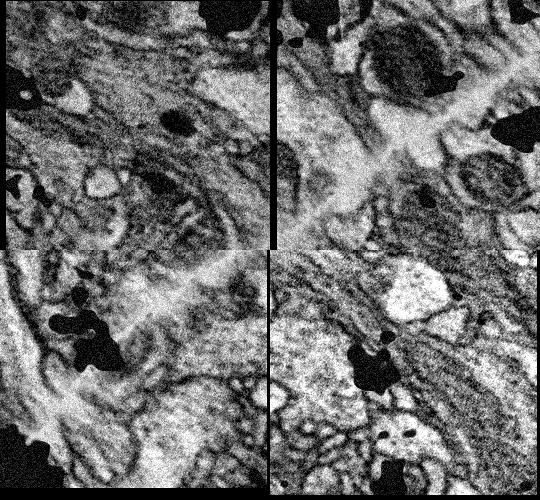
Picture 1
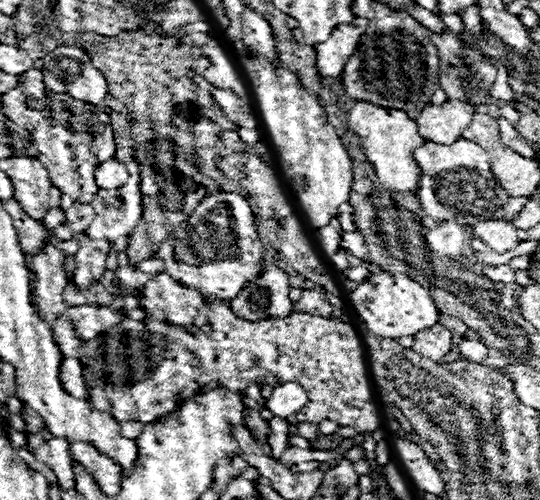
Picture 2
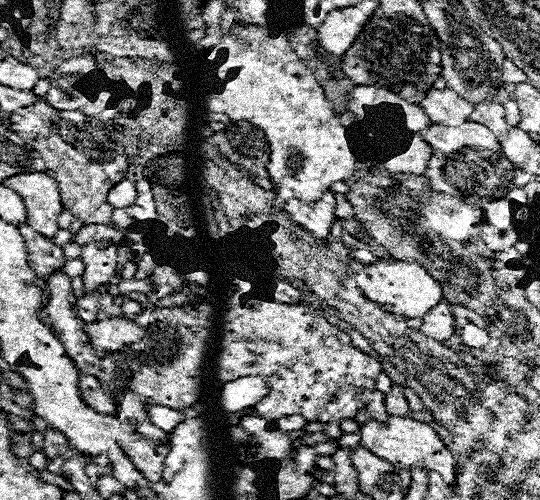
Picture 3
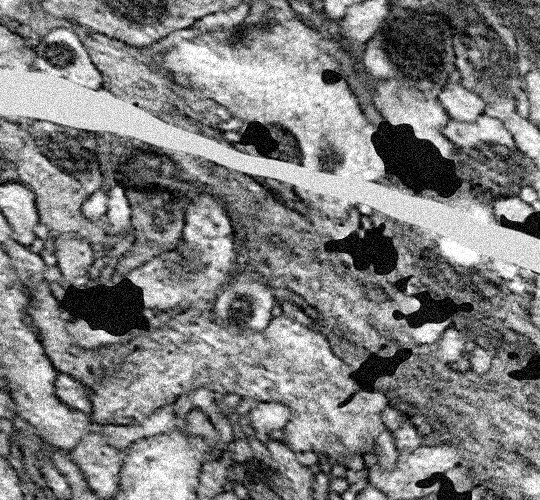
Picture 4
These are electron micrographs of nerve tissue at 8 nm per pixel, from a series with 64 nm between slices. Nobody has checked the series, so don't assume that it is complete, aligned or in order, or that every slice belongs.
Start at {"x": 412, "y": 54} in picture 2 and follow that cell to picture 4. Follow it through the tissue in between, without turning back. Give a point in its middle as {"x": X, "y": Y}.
{"x": 414, "y": 43}

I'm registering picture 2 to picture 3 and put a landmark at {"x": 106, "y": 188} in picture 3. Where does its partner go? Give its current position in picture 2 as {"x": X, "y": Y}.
{"x": 96, "y": 171}

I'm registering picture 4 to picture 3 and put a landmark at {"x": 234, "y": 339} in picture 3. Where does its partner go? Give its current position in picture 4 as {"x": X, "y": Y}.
{"x": 252, "y": 365}

